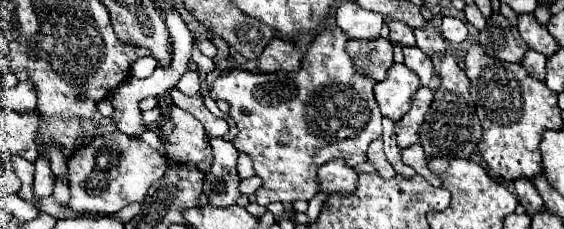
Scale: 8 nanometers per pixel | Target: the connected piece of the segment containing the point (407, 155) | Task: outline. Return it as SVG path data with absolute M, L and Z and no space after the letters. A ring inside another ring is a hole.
M409 145L407 149L403 149L401 159L411 165L419 175L423 175L425 179L429 179L429 183L433 185L441 185L441 177L437 177L429 167L427 167L427 157L421 145Z

